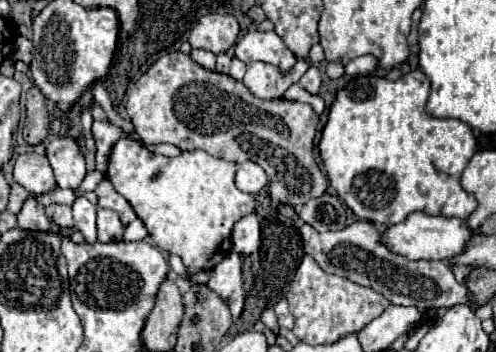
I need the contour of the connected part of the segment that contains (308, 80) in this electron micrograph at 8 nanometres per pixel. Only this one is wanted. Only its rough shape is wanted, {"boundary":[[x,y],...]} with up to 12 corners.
{"boundary":[[314,66],[298,80],[310,94],[318,94],[320,72]]}

